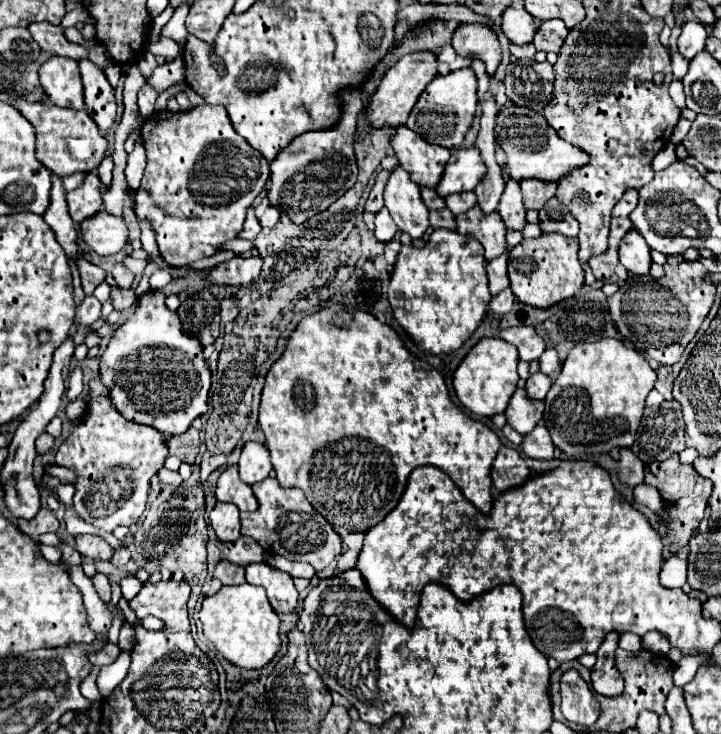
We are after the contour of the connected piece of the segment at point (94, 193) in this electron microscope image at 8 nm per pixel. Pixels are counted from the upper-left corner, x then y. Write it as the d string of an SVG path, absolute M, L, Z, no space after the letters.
M96 172L86 174L84 182L80 188L68 192L68 208L70 208L70 216L76 224L80 224L82 220L94 216L96 212L102 210L104 202L102 202L102 182L98 178Z

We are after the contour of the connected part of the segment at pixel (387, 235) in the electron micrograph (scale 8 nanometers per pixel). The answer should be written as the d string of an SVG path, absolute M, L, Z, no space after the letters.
M382 208L378 214L376 214L376 230L374 230L374 236L380 240L380 242L388 242L394 238L398 226L394 226L394 220L390 218L390 212L386 208Z

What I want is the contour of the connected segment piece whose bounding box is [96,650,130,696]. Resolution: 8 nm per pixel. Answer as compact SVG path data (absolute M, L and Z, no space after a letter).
M120 650L118 658L112 664L100 668L100 674L98 674L96 684L98 684L102 696L108 696L126 678L128 666L130 666L130 654L124 652L124 650Z

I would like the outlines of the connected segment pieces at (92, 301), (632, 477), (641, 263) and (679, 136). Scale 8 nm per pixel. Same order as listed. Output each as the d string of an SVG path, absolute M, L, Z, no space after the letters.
M86 296L82 304L76 308L76 324L78 326L90 326L100 318L100 300L96 296Z
M622 448L620 450L620 468L626 468L628 474L624 474L622 482L636 486L644 480L644 464L642 460L632 452L632 448Z
M628 230L628 234L620 242L620 262L626 266L630 274L646 276L650 270L650 248L642 242L642 236L636 230Z
M681 118L678 124L675 126L672 136L670 137L670 142L677 146L682 143L686 134L689 132L692 122L686 118Z

